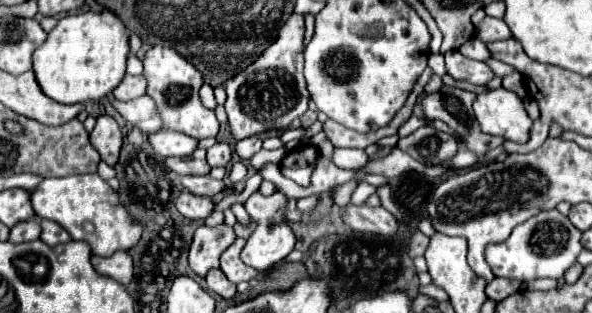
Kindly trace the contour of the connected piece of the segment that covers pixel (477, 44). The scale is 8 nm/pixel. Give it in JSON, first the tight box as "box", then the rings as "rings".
{"box":[459,38,491,60],"rings":[[[471,38],[469,40],[469,44],[465,44],[465,46],[461,46],[461,50],[459,50],[463,56],[469,56],[469,58],[475,58],[475,60],[489,60],[491,58],[491,54],[489,54],[489,50],[487,50],[487,44],[485,42],[481,42],[479,38]]]}

